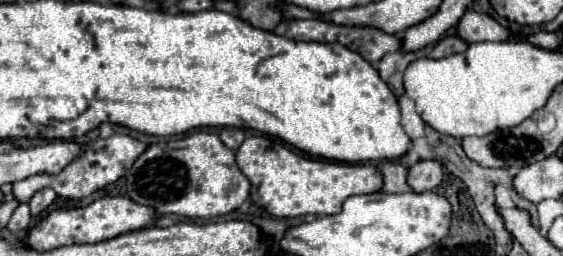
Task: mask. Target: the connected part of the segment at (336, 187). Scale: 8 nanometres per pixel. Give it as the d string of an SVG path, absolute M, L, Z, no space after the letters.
M266 135L246 138L236 150L236 164L252 184L250 200L276 218L338 214L348 196L372 194L382 188L382 172L374 164L347 164L306 158Z

